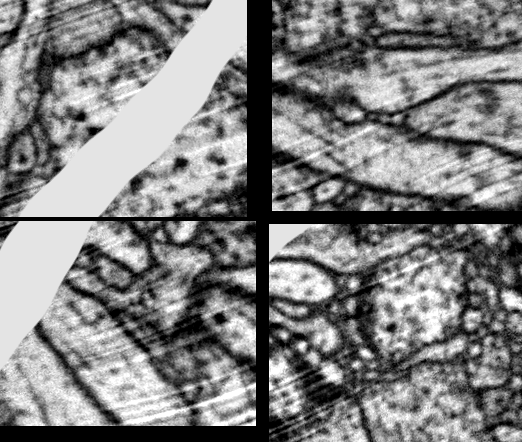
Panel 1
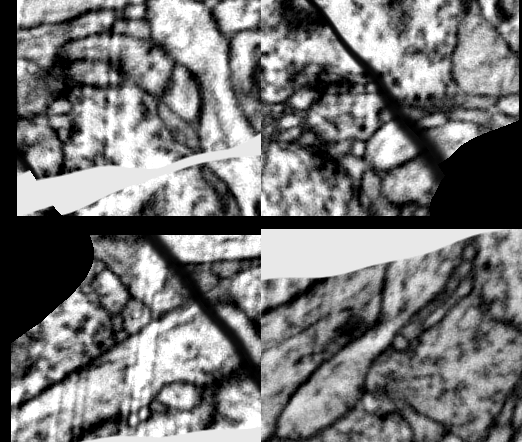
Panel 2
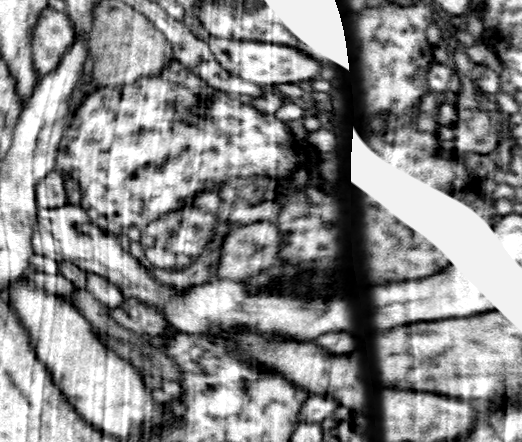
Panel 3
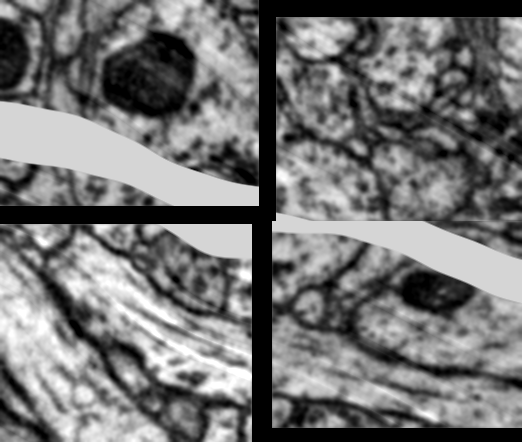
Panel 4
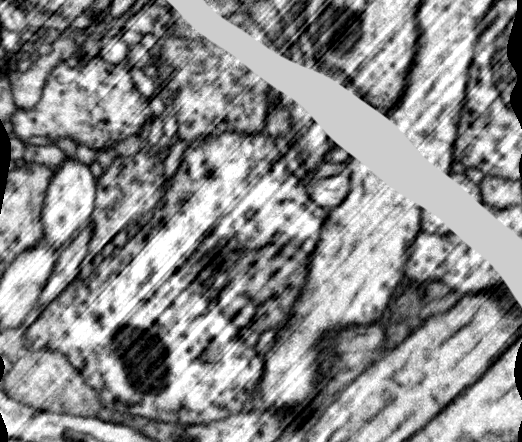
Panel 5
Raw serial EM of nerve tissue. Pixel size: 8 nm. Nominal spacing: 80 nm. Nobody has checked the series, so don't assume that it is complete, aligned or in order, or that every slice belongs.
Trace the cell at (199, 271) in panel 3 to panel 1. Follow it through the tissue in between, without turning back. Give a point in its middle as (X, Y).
(163, 296)

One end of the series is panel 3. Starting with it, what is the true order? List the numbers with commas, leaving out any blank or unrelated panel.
3, 1, 2, 5, 4

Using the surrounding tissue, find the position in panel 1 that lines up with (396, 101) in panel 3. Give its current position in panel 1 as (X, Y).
(436, 344)

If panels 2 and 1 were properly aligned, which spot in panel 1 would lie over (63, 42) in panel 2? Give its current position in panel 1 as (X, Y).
(114, 281)

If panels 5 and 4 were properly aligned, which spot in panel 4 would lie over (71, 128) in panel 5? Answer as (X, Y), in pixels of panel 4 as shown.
(379, 38)

